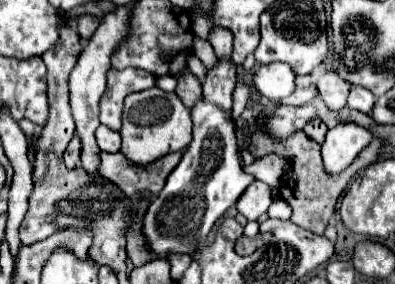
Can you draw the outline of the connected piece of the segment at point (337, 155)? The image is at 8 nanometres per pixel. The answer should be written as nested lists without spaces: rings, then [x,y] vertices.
[[[341,122],[339,126],[331,128],[321,146],[325,170],[329,174],[341,174],[357,158],[357,154],[369,146],[371,140],[373,136],[367,128],[351,122]]]

